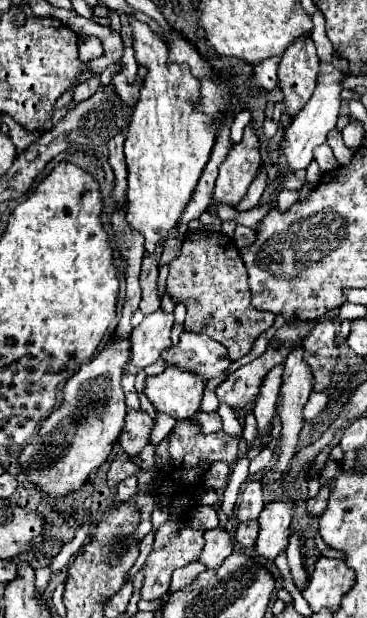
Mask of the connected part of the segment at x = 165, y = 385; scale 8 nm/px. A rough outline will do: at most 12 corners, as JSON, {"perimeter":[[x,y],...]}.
{"perimeter":[[167,366],[143,392],[157,412],[185,420],[205,380]]}

